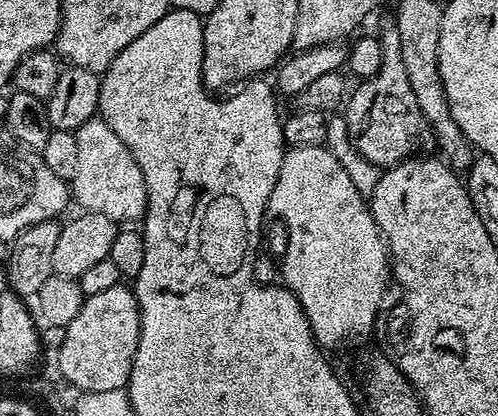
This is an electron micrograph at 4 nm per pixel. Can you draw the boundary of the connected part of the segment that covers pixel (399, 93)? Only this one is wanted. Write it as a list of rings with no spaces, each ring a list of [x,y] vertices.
[[[388,25],[384,32],[379,32],[378,38],[384,58],[382,65],[374,77],[357,82],[353,91],[351,88],[346,99],[348,112],[343,112],[342,117],[348,126],[348,136],[354,149],[358,149],[358,153],[362,153],[362,157],[366,157],[366,161],[374,166],[387,169],[403,159],[431,152],[436,139],[432,136],[426,117],[422,117],[422,109],[418,109],[414,89],[410,89],[410,77],[406,77],[406,65],[402,65],[398,29]]]

